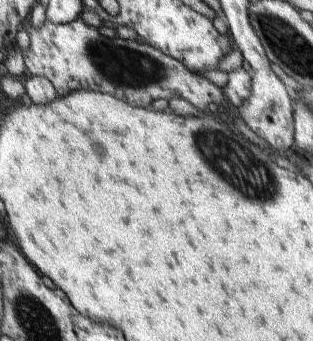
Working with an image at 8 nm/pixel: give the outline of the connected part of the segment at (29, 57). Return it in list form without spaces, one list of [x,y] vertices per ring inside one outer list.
[[[82,18],[66,24],[48,23],[38,29],[27,25],[30,48],[23,52],[26,73],[32,77],[47,78],[57,90],[58,97],[74,91],[96,91],[118,97],[138,108],[151,108],[158,98],[170,100],[173,96],[187,100],[201,112],[210,104],[224,106],[227,101],[222,87],[192,72],[186,65],[160,49],[140,40],[105,37]]]

